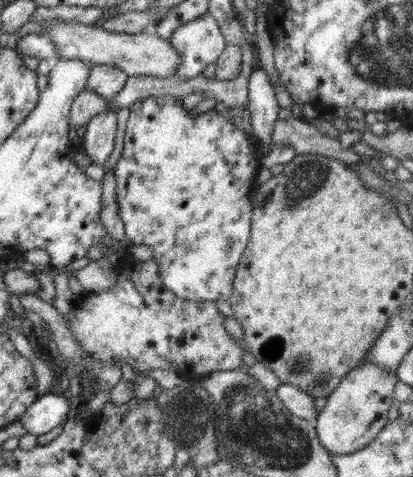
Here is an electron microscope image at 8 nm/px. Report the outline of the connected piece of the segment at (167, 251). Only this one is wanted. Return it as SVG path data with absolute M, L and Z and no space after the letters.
M173 96L148 97L130 106L124 152L113 168L116 202L130 245L149 245L167 290L197 303L214 303L232 296L232 282L249 241L253 203L249 194L261 158L256 158L246 133L215 108L196 117Z

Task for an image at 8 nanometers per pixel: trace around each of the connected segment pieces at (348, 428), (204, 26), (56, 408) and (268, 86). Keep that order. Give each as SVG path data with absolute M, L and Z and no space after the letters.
M362 362L350 369L327 396L323 410L317 413L315 431L329 453L350 454L372 442L389 422L388 411L394 399L397 375L380 365Z
M208 13L178 26L169 42L181 58L174 76L182 80L203 74L206 66L215 64L227 46L216 20Z
M49 392L38 396L24 411L20 421L27 433L40 436L63 424L68 419L68 409L68 401L63 394Z
M256 64L248 78L248 108L253 134L261 146L272 143L274 123L281 106L278 104L272 82L266 72Z

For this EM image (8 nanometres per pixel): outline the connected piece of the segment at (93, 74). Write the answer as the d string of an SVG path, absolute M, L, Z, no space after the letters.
M94 65L90 68L86 89L99 94L104 100L110 101L124 88L127 75L120 68L107 65Z

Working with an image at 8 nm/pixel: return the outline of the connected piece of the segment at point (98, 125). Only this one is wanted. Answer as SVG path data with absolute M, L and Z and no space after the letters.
M106 110L93 116L86 125L84 152L94 164L104 164L114 150L116 137L116 112Z

